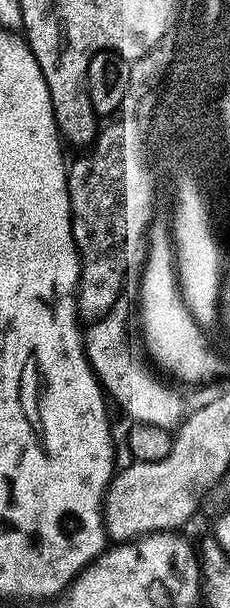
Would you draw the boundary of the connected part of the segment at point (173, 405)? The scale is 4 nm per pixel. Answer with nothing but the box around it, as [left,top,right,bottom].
[84,297,186,429]

